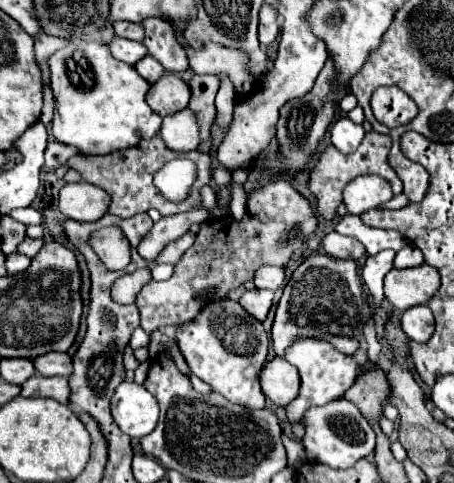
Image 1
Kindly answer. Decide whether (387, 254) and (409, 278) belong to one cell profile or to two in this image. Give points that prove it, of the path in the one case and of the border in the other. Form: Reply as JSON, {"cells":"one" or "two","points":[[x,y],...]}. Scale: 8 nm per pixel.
{"cells":"two","points":[[386,303],[383,290],[383,280],[386,276],[386,273],[388,273],[388,271],[390,271],[390,269],[393,268]]}

